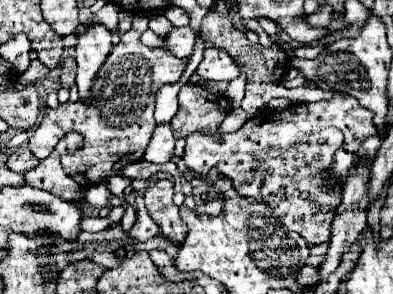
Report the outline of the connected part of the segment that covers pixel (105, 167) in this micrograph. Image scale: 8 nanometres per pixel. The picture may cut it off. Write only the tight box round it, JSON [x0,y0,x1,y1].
[27,29,185,185]

